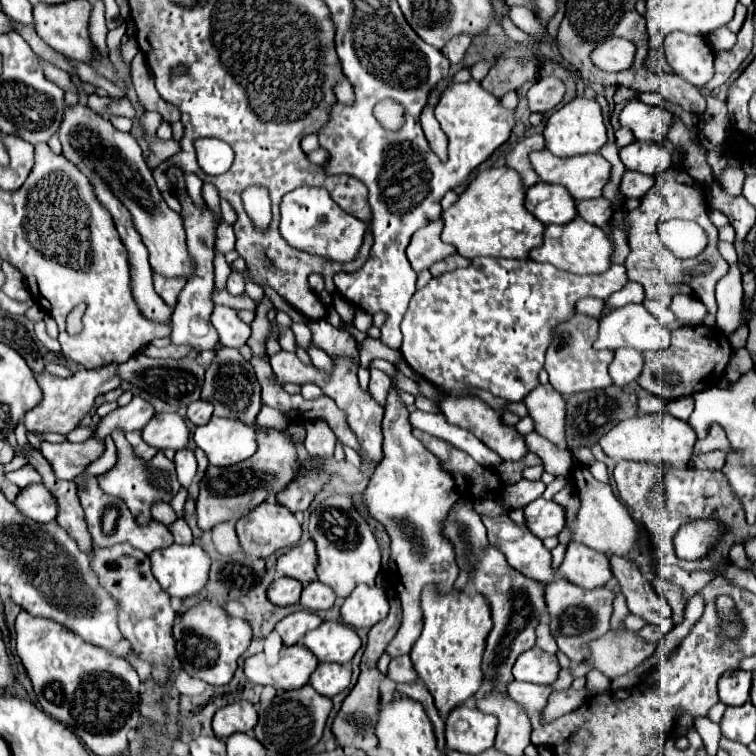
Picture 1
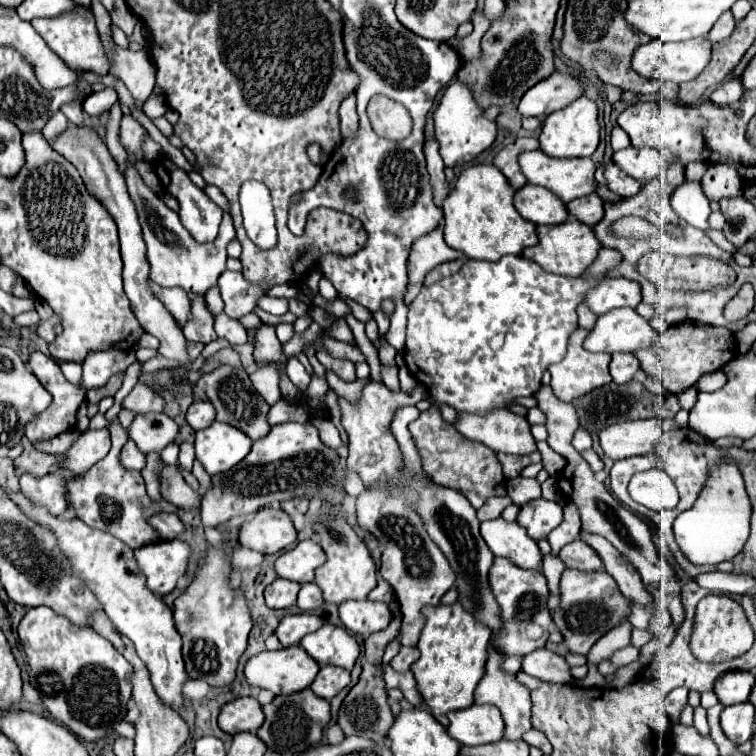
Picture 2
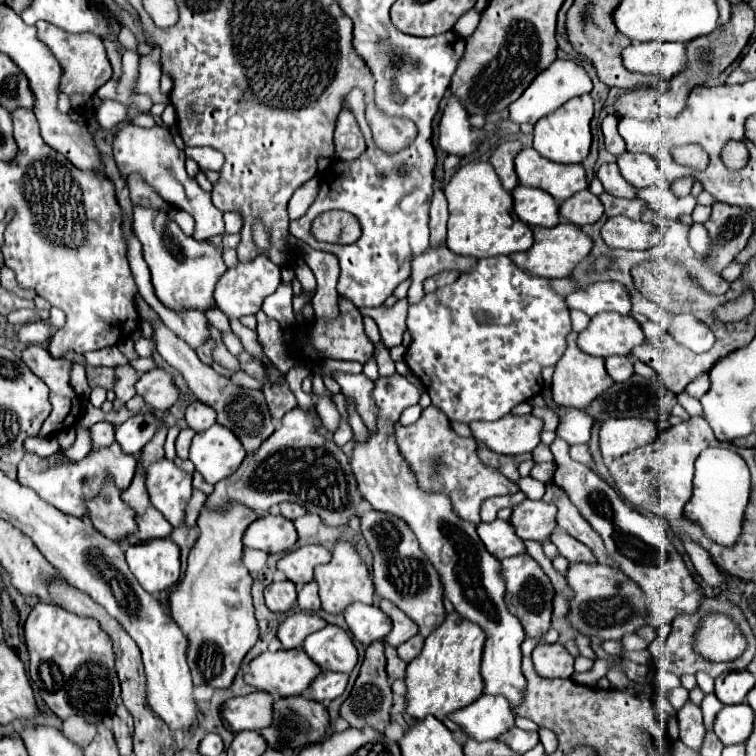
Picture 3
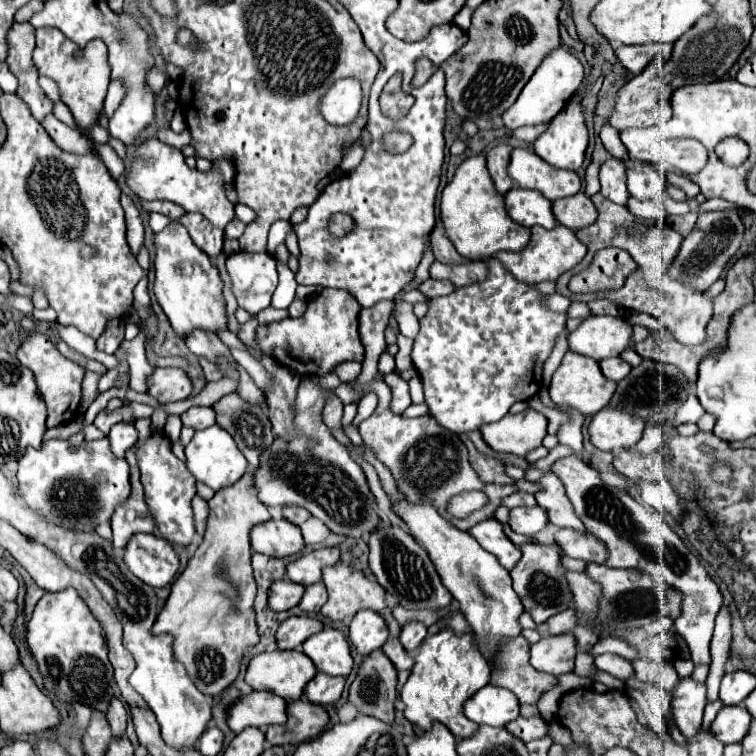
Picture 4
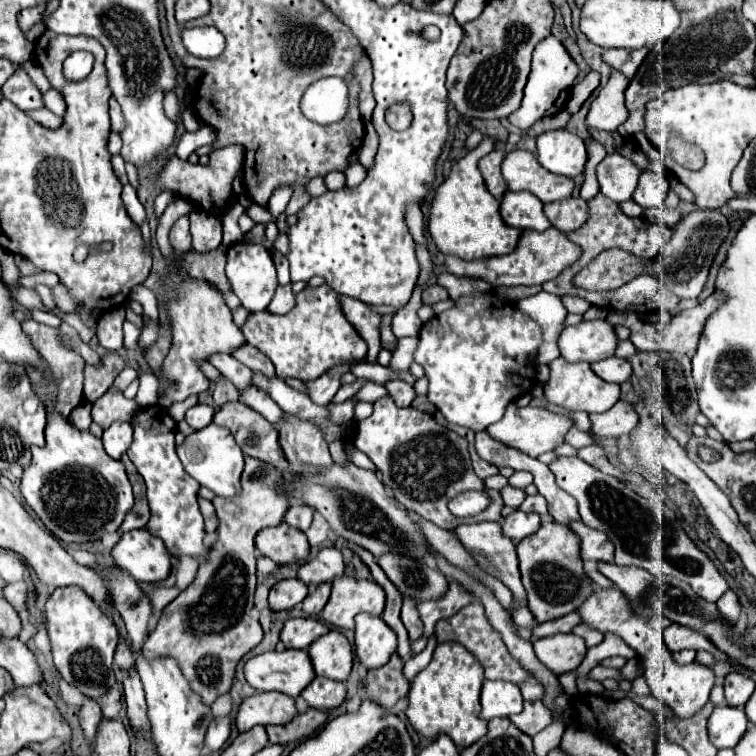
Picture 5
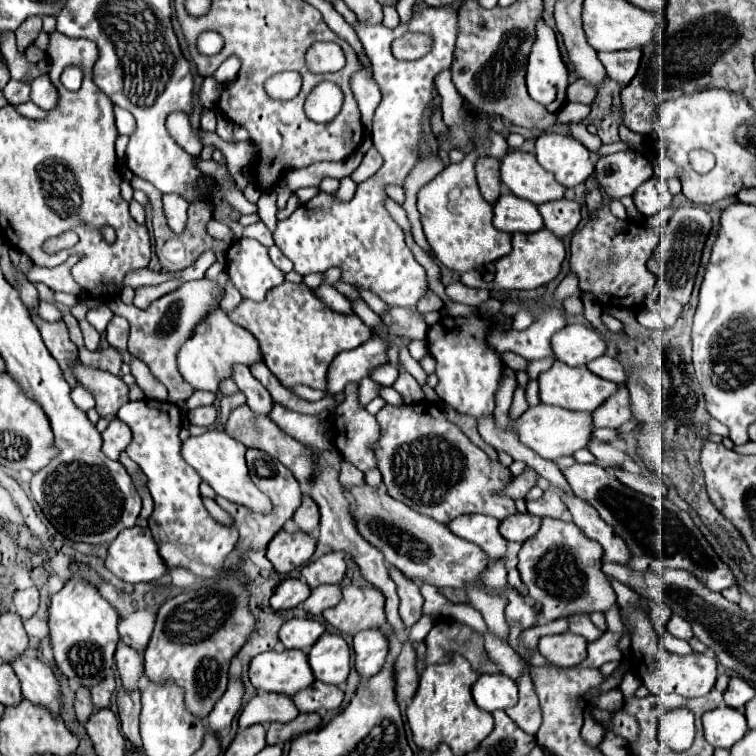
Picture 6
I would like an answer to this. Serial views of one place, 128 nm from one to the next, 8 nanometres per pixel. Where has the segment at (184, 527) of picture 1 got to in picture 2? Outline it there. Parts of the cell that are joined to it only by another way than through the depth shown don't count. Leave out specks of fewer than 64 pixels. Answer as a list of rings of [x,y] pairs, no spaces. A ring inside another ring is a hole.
[[[166,512],[154,514],[148,518],[148,524],[152,524],[152,528],[156,528],[156,532],[162,540],[174,540],[180,532],[184,532],[184,526],[176,514],[166,514]]]

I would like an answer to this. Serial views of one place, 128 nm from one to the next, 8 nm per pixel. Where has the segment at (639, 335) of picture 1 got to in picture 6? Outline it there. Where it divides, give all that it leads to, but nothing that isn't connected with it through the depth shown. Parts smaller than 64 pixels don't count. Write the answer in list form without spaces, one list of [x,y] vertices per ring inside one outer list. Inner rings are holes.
[[[568,324],[558,330],[550,340],[556,360],[568,366],[584,366],[604,354],[606,344],[600,336],[584,324]]]

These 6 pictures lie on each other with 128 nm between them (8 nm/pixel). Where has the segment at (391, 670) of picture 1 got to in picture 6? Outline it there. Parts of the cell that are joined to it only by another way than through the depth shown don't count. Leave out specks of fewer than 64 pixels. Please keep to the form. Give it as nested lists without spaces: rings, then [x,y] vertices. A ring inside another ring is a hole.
[[[390,568],[390,578],[396,582],[396,590],[400,596],[400,618],[406,628],[416,624],[422,616],[422,594],[414,580],[406,578],[398,568]]]

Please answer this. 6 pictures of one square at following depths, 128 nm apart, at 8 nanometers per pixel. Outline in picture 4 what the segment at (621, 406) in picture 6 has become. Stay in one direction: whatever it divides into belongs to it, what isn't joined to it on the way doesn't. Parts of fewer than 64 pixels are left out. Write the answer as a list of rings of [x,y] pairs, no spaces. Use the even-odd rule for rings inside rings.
[[[604,408],[592,416],[588,434],[596,448],[612,452],[616,448],[628,448],[642,438],[644,420],[628,412]]]

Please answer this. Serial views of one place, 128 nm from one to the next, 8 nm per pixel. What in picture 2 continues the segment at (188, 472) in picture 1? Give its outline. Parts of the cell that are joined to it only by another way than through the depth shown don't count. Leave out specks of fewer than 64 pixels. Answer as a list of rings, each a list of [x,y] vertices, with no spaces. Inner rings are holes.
[[[182,442],[180,444],[180,458],[178,464],[186,470],[192,470],[192,462],[194,462],[194,446],[190,442]]]

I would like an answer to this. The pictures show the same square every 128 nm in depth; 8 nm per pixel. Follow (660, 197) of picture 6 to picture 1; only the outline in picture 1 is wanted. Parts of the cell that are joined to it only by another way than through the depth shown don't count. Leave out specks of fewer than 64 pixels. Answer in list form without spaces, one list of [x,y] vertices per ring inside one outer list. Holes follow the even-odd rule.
[[[632,142],[630,146],[620,150],[620,158],[626,170],[634,170],[650,176],[664,172],[672,166],[670,152],[654,142]]]

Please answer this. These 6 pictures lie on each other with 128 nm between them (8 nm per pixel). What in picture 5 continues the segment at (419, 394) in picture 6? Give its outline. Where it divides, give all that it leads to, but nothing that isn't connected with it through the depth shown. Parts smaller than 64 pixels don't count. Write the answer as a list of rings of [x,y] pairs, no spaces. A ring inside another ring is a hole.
[[[392,380],[392,382],[388,382],[388,384],[386,384],[386,388],[388,388],[388,392],[390,392],[392,400],[396,402],[396,406],[400,406],[400,408],[410,406],[410,404],[412,404],[412,400],[416,398],[416,392],[414,392],[414,388],[412,388],[408,382]]]

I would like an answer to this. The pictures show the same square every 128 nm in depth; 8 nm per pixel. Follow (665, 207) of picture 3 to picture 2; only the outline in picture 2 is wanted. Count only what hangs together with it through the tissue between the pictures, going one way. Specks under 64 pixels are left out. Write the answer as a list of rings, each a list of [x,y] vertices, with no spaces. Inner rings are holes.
[[[684,182],[678,188],[674,188],[670,206],[672,206],[674,214],[678,218],[682,218],[684,222],[688,222],[700,230],[710,228],[708,226],[708,214],[710,214],[708,198],[702,192],[702,186],[698,182]]]

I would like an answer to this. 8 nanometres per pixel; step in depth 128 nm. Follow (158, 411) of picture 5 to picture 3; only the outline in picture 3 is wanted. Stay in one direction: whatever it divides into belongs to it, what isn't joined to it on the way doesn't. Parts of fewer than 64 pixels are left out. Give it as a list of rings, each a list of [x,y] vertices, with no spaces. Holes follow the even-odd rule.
[[[158,460],[146,468],[150,502],[176,528],[184,526],[184,508],[192,496],[192,474],[180,470],[172,460]]]

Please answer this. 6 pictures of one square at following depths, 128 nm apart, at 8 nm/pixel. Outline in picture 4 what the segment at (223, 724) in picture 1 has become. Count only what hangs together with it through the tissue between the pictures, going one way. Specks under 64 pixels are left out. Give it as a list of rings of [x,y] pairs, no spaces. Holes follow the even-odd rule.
[[[252,692],[234,702],[228,714],[228,726],[238,734],[248,726],[284,724],[286,700],[274,692]]]

